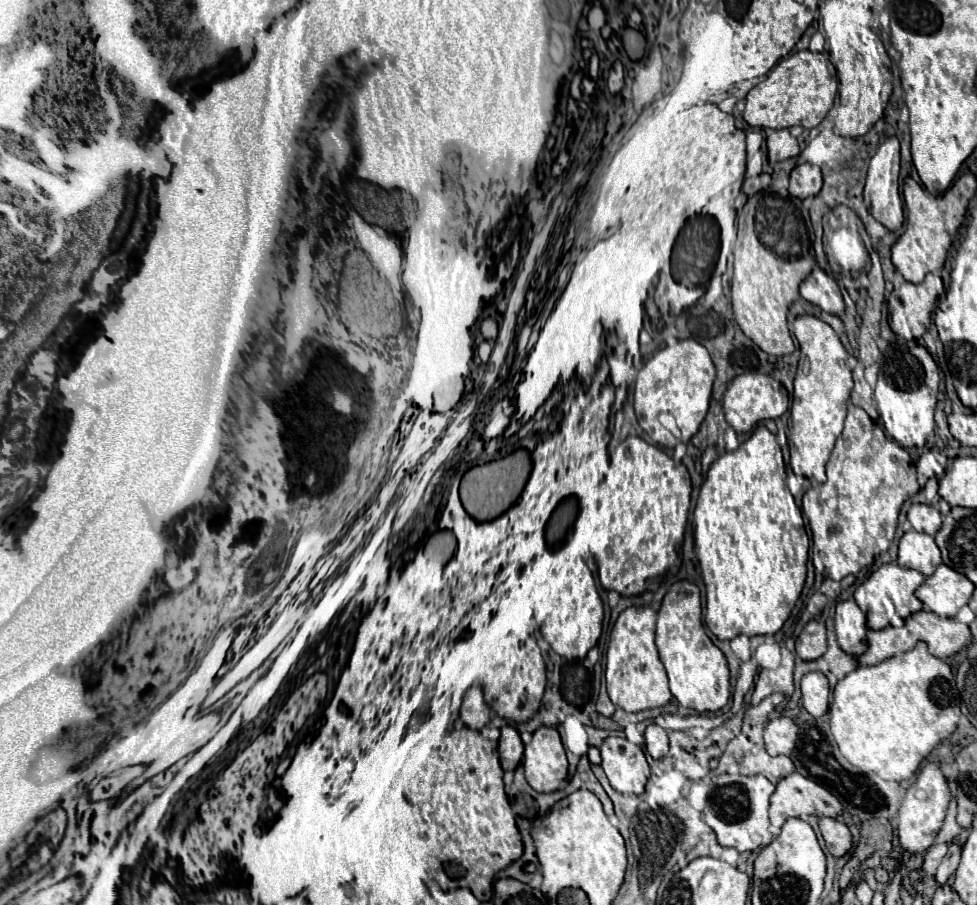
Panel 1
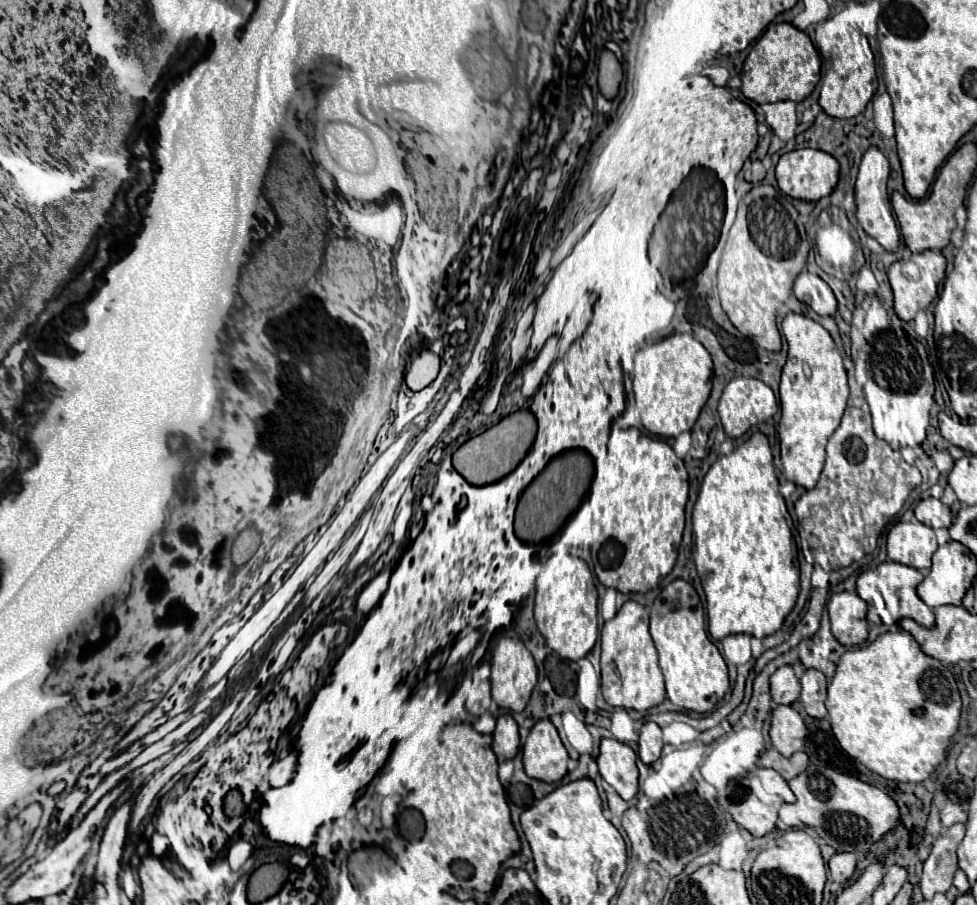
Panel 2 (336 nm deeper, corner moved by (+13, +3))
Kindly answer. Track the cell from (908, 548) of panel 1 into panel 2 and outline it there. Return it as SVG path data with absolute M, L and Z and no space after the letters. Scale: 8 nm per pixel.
M897 523L887 535L887 555L895 563L927 573L931 567L931 555L937 549L937 539L931 527L923 523Z

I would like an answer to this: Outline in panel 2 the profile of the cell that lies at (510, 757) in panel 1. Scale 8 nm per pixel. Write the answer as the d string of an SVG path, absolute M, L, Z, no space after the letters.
M501 715L497 719L497 727L493 731L493 753L497 755L499 763L513 759L519 751L519 733L517 723L511 715Z

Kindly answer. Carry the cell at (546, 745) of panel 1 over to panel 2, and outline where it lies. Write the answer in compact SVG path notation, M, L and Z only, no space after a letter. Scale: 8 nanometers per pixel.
M549 719L537 721L523 743L525 773L545 783L557 783L567 773L567 759L555 725Z

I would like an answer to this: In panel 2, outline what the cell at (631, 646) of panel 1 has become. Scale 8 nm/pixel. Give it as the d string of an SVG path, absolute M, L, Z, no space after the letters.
M627 601L601 629L601 689L609 705L623 709L645 711L665 699L665 683L649 635L649 615L635 601Z

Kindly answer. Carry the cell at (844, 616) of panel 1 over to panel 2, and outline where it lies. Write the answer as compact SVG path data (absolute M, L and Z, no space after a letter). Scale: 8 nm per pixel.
M835 593L827 603L833 637L845 647L865 644L869 634L868 621L865 621L867 605L857 593Z

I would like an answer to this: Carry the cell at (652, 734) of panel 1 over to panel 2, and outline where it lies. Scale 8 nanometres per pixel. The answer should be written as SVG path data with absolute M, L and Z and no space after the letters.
M647 721L643 727L641 727L641 733L639 733L639 759L649 765L653 761L659 759L661 755L661 749L663 749L663 739L661 739L661 729L657 723L653 721Z

